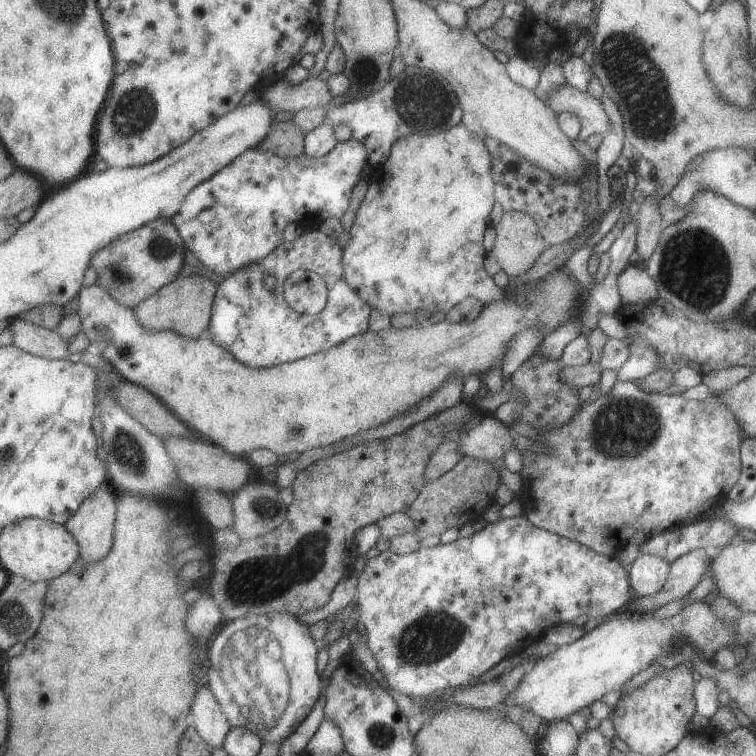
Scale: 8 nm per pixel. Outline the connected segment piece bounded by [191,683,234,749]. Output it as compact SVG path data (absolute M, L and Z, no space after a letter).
M209 683L204 684L196 694L191 721L213 749L224 746L227 735L234 727Z

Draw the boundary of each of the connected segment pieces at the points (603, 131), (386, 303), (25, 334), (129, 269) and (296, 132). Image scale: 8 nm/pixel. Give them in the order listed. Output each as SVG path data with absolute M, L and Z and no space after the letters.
M567 84L560 87L546 102L555 114L568 112L580 120L579 139L595 133L605 137L610 130L608 116L599 99Z
M459 123L457 127L447 132L440 132L434 135L422 135L415 133L411 136L400 138L394 144L391 156L383 166L383 174L391 176L387 182L379 180L369 185L366 199L361 203L357 211L356 221L353 228L348 232L350 236L349 242L343 247L344 255L342 263L344 266L344 274L346 281L351 285L357 294L367 301L373 309L380 310L390 317L401 313L414 313L422 310L432 312L444 312L447 314L455 305L458 305L464 298L473 297L482 303L499 300L504 294L503 290L495 286L493 279L489 278L489 274L483 268L483 232L487 228L487 218L489 212L493 208L494 203L494 179L493 170L490 161L490 154L485 148L483 141L477 134L461 127Z
M27 319L11 320L9 328L12 330L13 345L31 354L50 359L68 359L69 346L65 339L57 332Z
M157 219L114 240L94 256L91 267L97 272L97 282L110 290L117 302L134 309L180 277L187 250L185 239L175 223L171 219Z
M274 120L267 138L255 148L271 151L282 157L298 157L306 152L306 132L293 120Z

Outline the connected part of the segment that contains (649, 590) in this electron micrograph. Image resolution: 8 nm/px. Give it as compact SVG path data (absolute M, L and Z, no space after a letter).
M637 555L626 568L632 592L638 597L656 593L667 580L670 564L655 555Z

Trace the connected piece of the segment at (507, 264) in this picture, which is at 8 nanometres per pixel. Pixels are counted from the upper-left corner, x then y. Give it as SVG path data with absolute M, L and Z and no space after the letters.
M503 211L499 222L494 226L494 230L496 235L491 254L496 258L501 270L508 276L509 280L521 276L531 267L539 254L549 246L540 235L533 219L525 213Z

